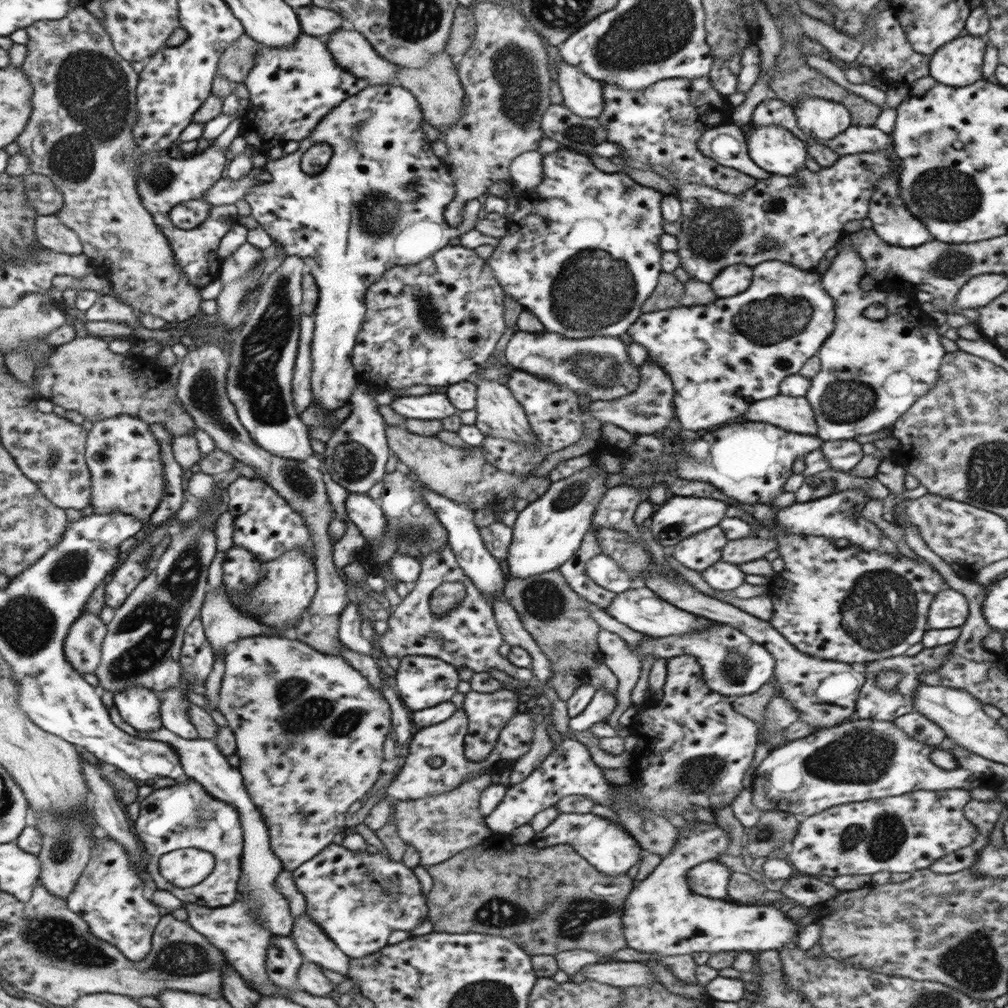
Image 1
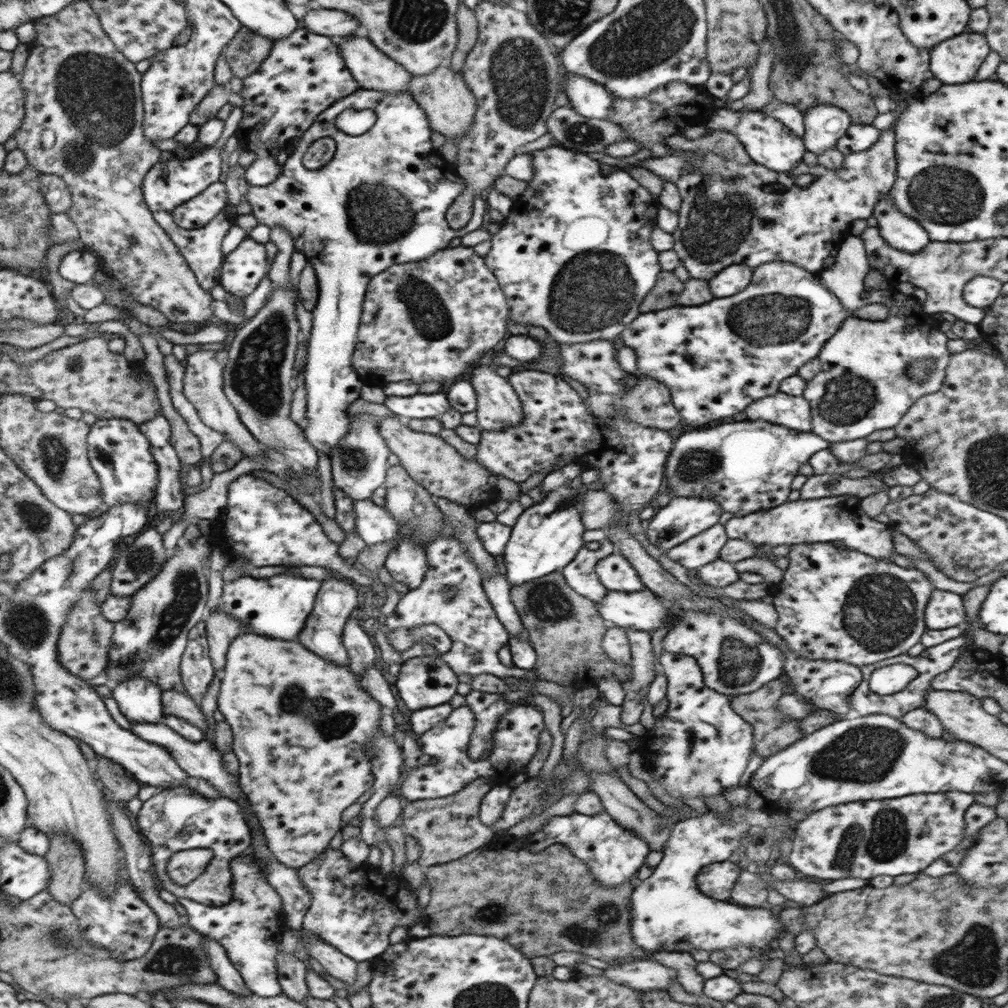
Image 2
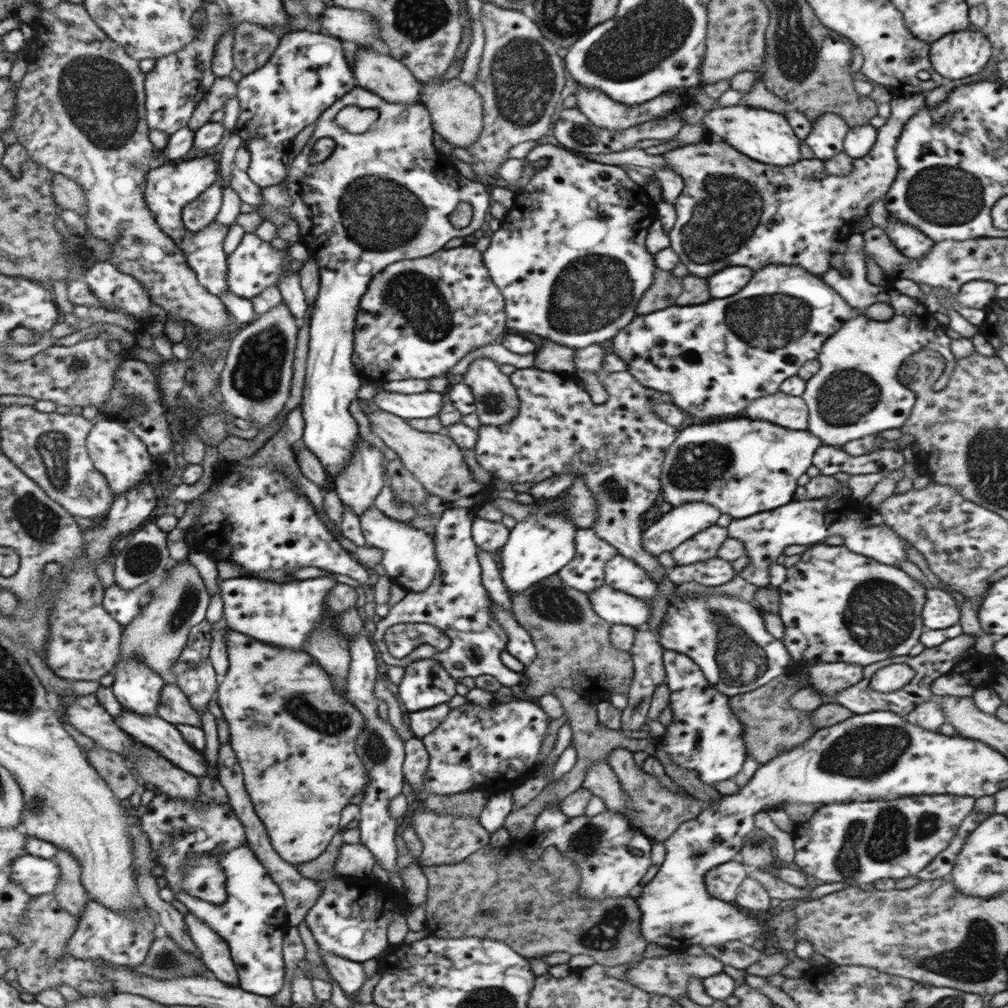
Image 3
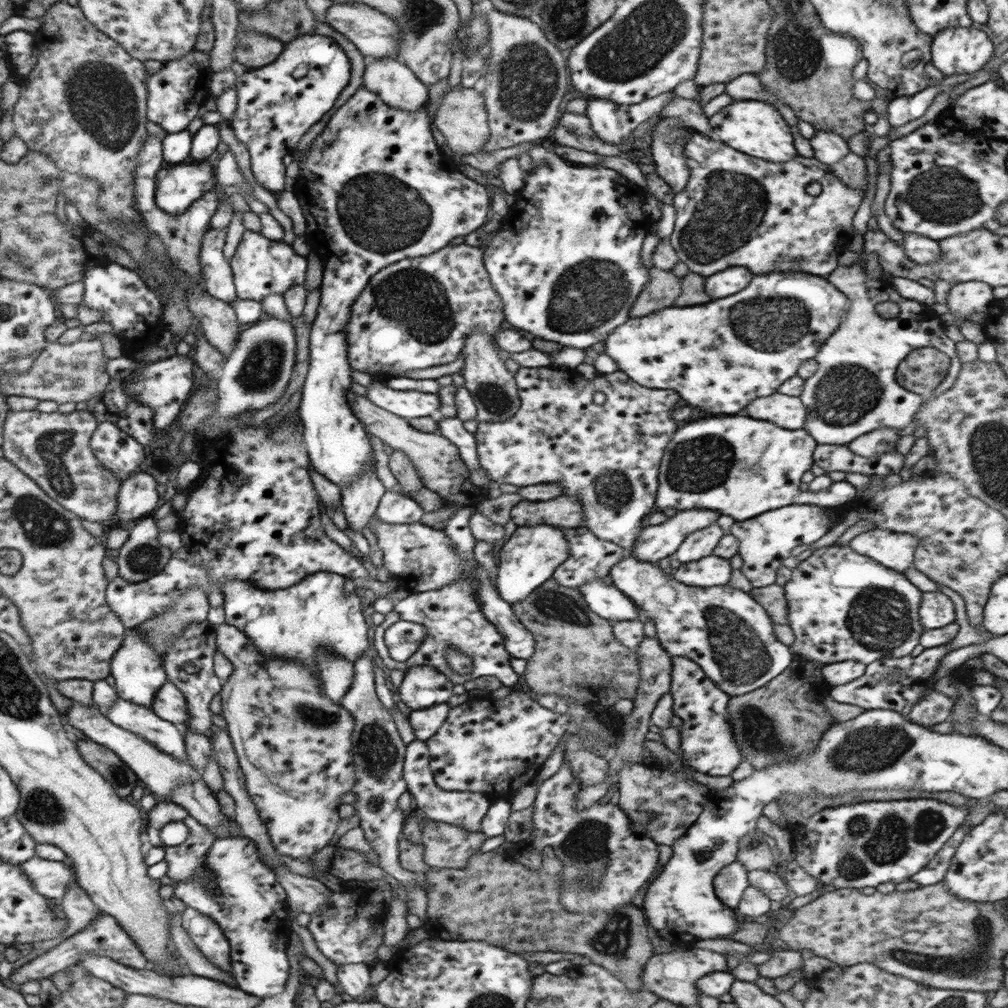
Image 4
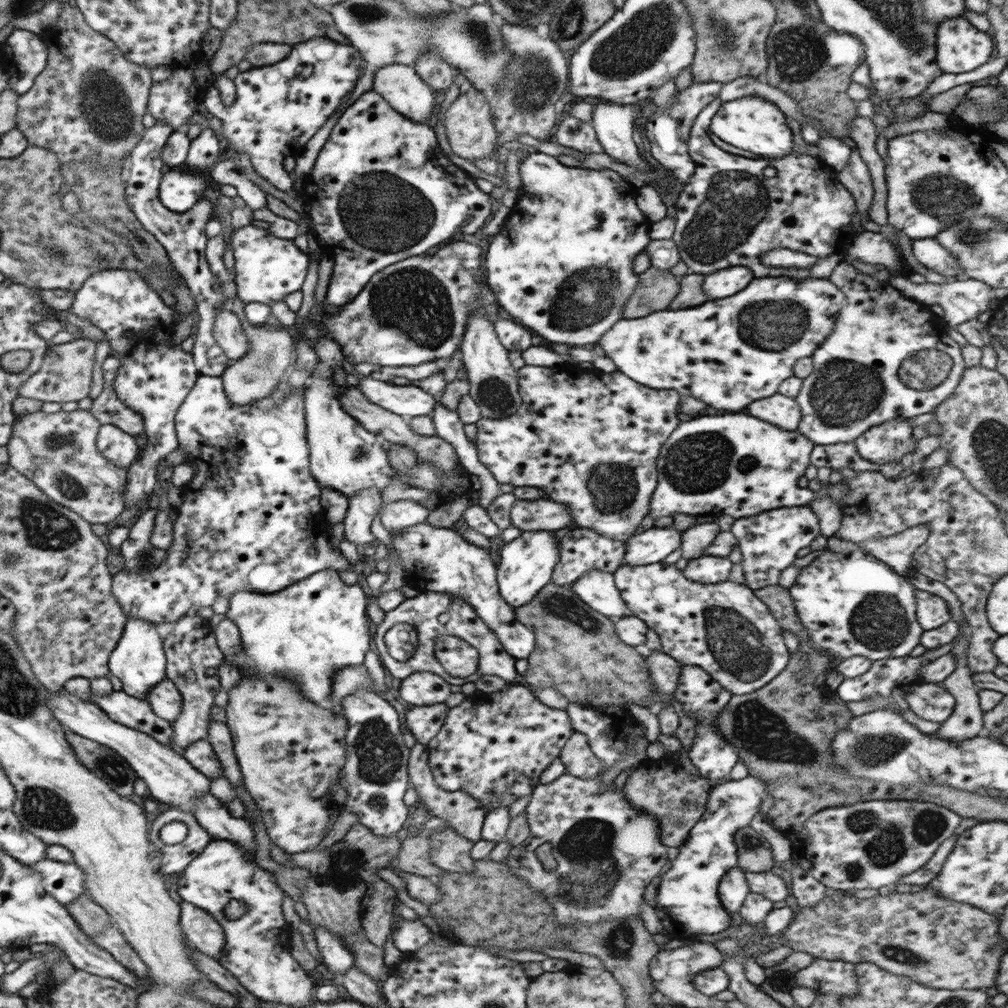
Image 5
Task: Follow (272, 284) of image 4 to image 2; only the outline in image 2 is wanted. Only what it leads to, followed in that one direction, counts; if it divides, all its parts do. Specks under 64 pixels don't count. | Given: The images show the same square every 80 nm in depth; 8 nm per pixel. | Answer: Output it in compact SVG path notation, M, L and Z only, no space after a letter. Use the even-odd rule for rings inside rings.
M249 237L225 256L222 266L221 286L228 294L246 298L252 294L262 278L270 274L266 248Z

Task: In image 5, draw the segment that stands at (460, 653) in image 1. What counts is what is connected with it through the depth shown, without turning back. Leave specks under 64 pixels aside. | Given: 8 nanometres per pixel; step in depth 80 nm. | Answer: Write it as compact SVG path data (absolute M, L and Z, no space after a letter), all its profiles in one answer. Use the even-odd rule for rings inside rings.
M421 591L419 595L404 599L397 608L385 612L384 620L377 626L372 637L373 649L378 651L381 664L391 672L391 678L406 678L413 672L431 672L440 675L448 684L463 685L466 682L475 682L480 676L498 676L506 682L512 683L520 680L520 675L514 668L516 659L510 656L502 646L496 633L476 614L476 611L461 596L450 593L437 593ZM400 622L407 622L416 628L418 633L418 646L416 652L408 660L400 662L394 659L384 644L384 634L389 628ZM451 634L472 645L479 653L477 671L467 677L453 677L435 657L435 644L439 636Z

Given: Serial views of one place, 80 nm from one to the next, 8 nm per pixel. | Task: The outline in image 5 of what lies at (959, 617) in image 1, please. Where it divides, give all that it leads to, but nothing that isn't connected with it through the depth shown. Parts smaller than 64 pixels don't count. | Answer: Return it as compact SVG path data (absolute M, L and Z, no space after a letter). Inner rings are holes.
M915 589L915 595L917 619L924 631L932 631L951 619L949 604L943 598L920 589Z

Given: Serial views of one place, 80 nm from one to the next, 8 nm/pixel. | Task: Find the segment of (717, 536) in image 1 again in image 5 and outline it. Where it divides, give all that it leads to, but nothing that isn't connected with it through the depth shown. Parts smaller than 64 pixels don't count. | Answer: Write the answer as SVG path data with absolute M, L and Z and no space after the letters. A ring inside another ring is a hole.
M716 521L693 525L682 533L681 556L688 560L701 557L720 533Z

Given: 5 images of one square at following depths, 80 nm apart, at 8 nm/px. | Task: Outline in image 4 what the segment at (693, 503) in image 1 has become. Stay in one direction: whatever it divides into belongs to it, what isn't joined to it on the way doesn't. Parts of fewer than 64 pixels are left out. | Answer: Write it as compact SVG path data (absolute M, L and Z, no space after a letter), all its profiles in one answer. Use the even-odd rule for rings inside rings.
M682 510L658 525L641 530L633 546L632 556L645 563L656 563L675 554L684 539L697 530L712 526L720 518L714 510Z

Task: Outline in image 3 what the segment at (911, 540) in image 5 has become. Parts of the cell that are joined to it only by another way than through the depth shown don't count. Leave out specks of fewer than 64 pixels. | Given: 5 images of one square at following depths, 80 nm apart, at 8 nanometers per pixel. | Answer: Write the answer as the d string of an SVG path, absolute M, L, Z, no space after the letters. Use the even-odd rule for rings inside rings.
M852 497L794 500L779 507L775 510L760 512L749 518L733 519L727 527L730 538L737 538L744 543L745 556L749 558L749 565L738 574L750 584L759 587L769 585L768 569L776 564L778 556L784 553L787 546L791 544L817 545L834 534L842 536L843 544L848 547L848 550L863 554L885 565L899 567L899 564L907 559L907 550L911 544L890 528L866 526L863 521L865 518L856 516L861 505Z

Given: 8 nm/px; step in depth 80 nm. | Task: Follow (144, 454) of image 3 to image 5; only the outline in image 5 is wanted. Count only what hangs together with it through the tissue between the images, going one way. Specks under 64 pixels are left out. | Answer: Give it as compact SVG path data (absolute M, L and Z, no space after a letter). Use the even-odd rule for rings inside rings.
M105 424L98 434L100 454L120 468L130 468L140 458L141 441L113 424Z

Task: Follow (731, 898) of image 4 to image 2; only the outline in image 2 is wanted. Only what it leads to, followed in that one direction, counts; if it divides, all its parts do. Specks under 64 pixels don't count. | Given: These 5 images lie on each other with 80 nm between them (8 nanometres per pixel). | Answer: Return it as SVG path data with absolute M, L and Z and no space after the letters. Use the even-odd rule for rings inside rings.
M731 859L700 869L696 882L702 894L721 901L730 901L732 887L742 871L744 870Z

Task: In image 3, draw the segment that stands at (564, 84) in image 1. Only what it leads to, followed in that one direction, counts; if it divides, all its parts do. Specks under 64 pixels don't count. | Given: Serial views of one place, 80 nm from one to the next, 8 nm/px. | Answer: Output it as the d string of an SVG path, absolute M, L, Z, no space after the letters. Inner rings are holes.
M578 84L577 109L596 126L609 131L621 131L654 118L664 118L675 110L674 96L663 93L639 105L623 105L601 90Z

